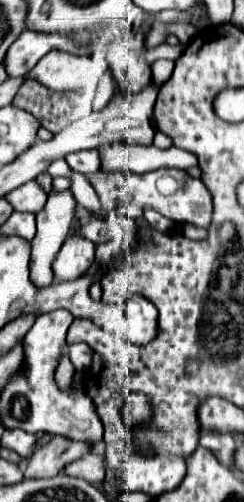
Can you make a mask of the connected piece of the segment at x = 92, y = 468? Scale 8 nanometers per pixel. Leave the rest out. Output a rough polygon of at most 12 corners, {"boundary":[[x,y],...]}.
{"boundary":[[85,453],[63,473],[101,483],[105,459],[99,453]]}

